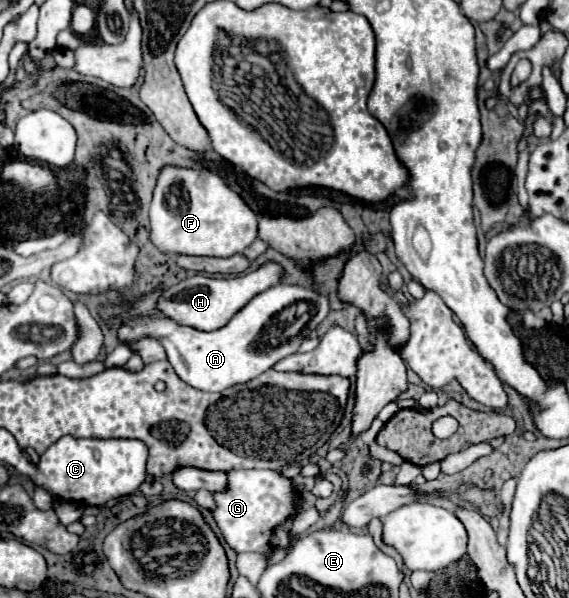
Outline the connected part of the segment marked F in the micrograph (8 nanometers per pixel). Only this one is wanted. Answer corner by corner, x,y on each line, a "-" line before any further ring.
161,167
149,207
151,241
163,253
229,257
241,253
257,237
257,215
209,169

